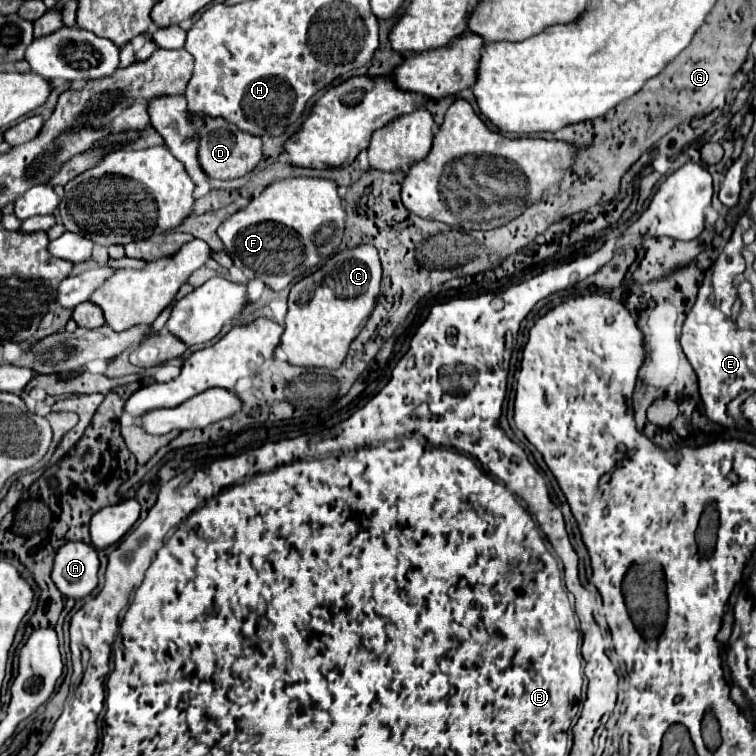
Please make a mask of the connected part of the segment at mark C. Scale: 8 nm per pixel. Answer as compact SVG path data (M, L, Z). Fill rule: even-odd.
M358 245L354 249L336 253L316 273L298 281L290 289L288 315L286 315L286 325L284 325L282 343L280 343L280 347L288 355L288 363L296 367L338 369L348 355L350 343L366 327L366 321L376 307L376 299L380 295L380 279L382 279L382 267L380 267L378 251L372 245Z

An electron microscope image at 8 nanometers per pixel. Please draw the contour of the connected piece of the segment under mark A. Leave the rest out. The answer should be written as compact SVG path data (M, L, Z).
M70 541L64 543L54 557L52 581L64 597L82 599L96 589L98 567L98 553L92 545Z

